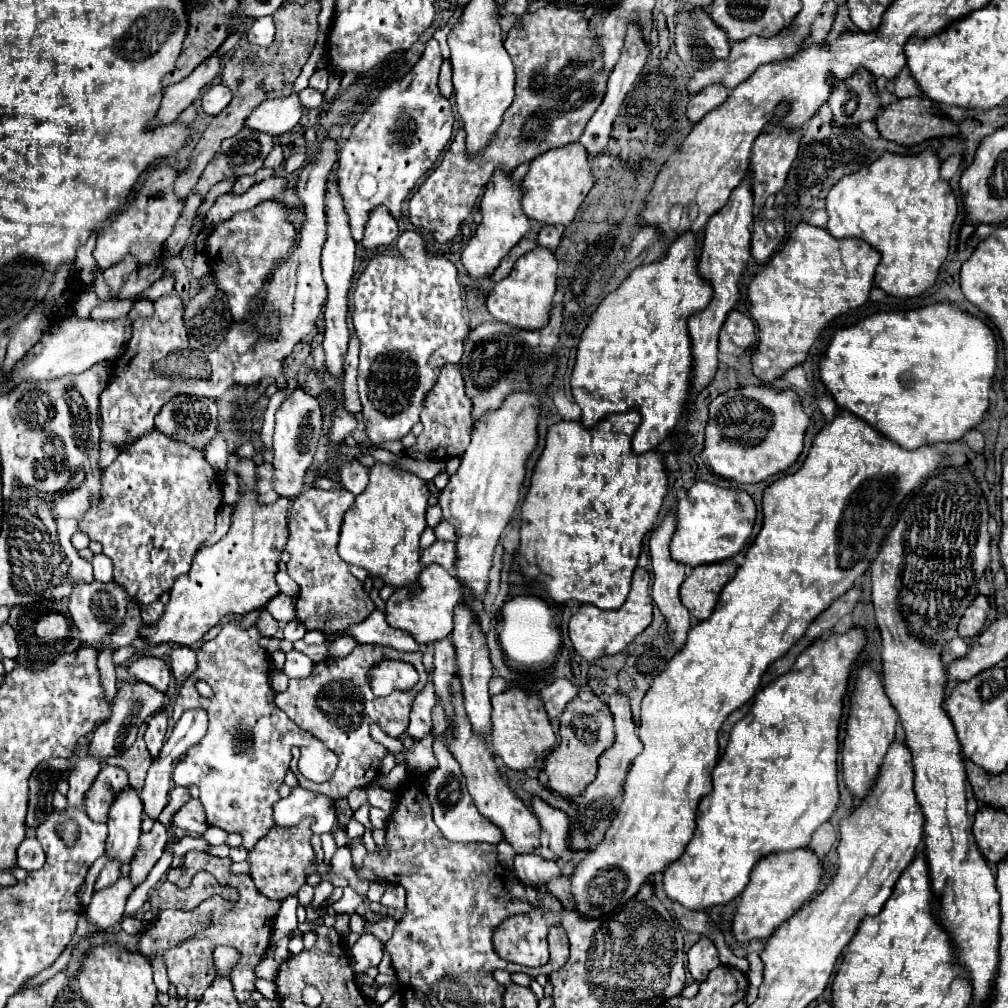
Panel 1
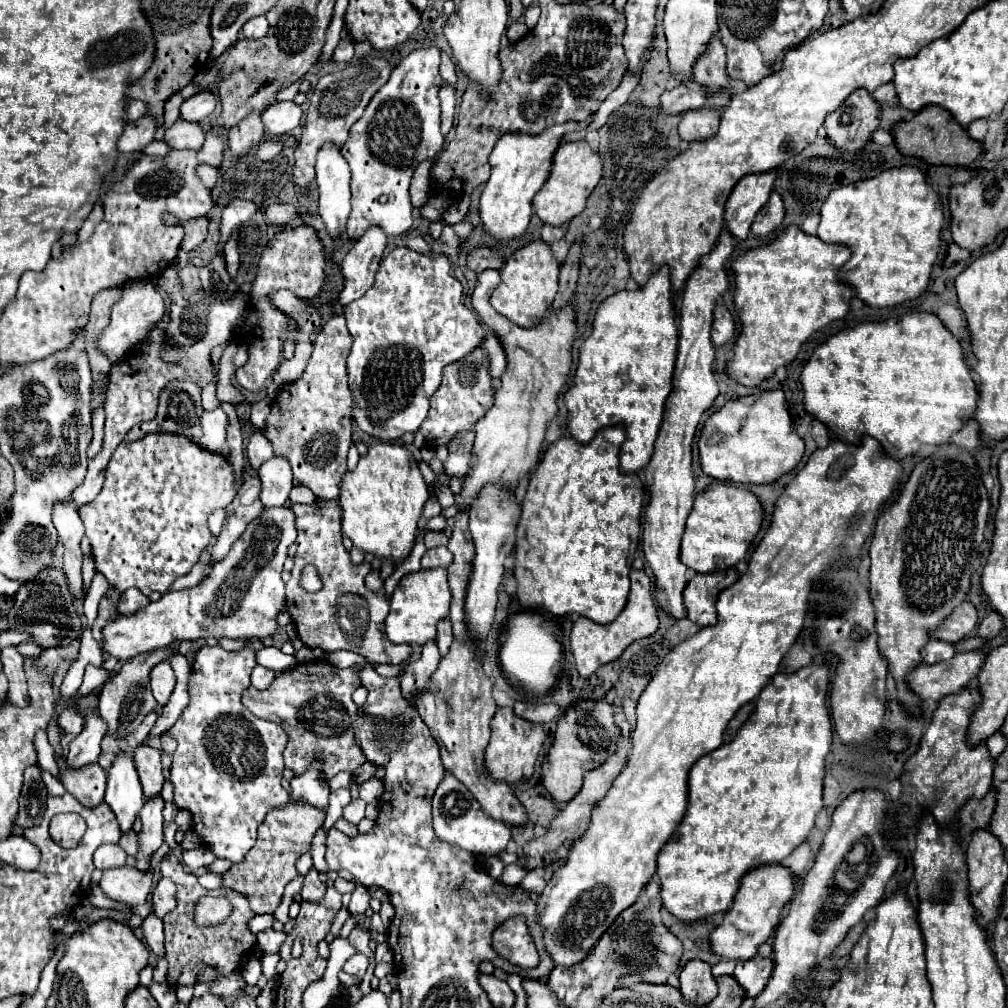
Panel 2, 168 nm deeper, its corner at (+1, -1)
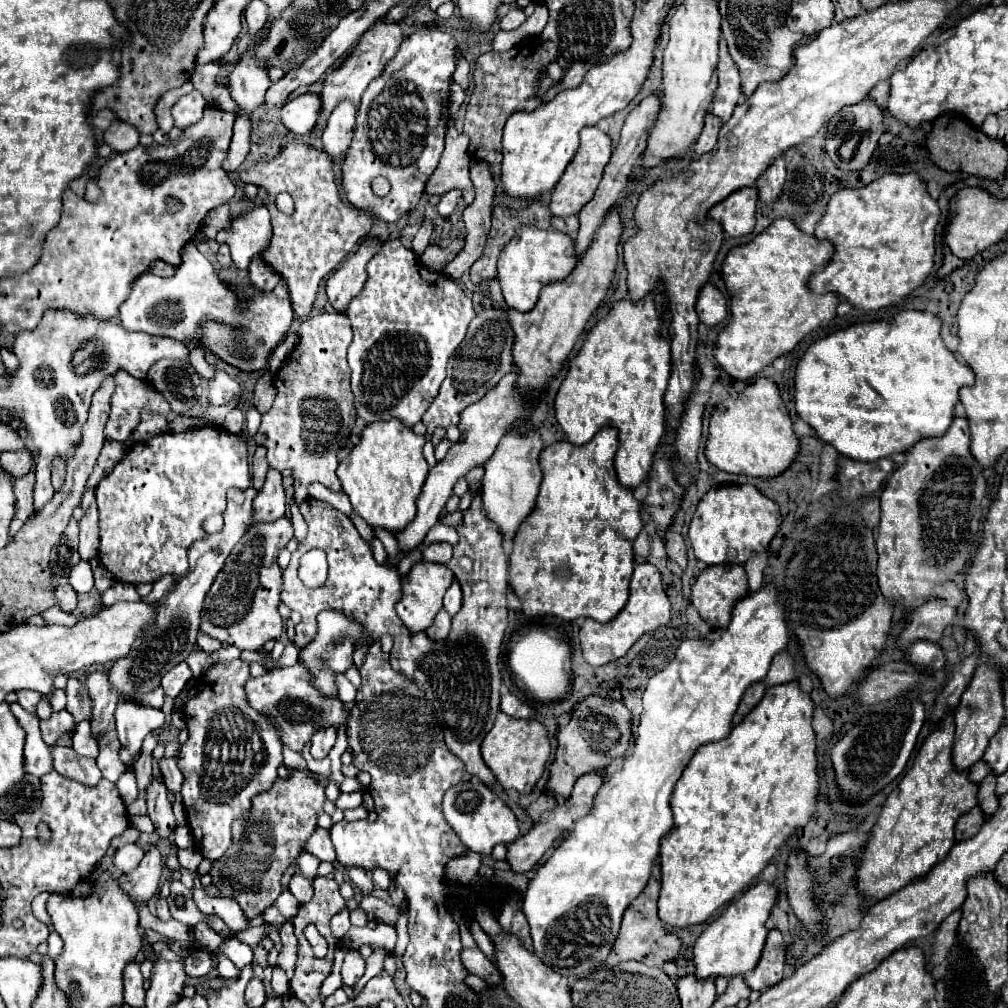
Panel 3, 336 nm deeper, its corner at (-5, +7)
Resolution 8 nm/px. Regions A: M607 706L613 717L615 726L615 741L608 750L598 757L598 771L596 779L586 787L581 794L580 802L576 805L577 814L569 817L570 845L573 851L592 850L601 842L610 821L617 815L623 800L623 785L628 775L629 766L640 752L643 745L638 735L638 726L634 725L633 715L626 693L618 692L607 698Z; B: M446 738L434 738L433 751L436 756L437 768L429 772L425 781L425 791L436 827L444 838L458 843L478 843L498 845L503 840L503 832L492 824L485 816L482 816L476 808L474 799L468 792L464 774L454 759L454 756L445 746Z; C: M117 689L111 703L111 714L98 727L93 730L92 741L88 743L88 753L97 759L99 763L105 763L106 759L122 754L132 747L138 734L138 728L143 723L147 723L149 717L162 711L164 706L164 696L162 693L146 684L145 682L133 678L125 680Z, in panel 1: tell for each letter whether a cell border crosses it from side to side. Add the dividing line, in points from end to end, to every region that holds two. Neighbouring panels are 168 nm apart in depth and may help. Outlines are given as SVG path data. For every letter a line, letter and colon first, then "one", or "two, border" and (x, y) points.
A: one
B: one
C: one

